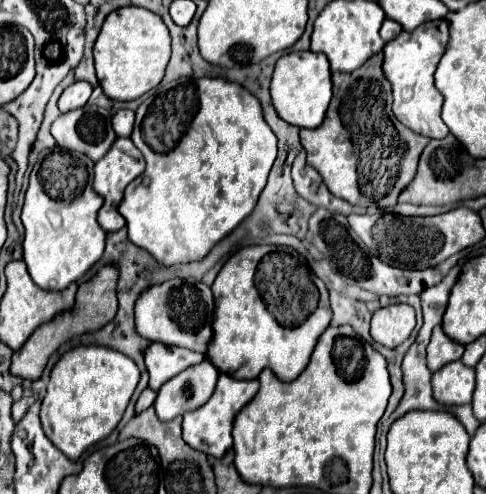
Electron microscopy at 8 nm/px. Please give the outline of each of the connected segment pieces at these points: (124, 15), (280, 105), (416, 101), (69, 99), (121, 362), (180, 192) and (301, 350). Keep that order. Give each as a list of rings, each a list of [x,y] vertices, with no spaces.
[[[125,6],[105,18],[93,48],[93,56],[99,86],[103,88],[105,96],[113,100],[135,100],[161,82],[171,56],[171,36],[163,20],[151,10]]]
[[[289,52],[275,64],[271,80],[271,98],[277,114],[299,128],[317,128],[323,122],[325,110],[331,100],[331,70],[325,54],[315,52]]]
[[[435,20],[435,22],[423,22],[413,32],[403,30],[395,40],[387,42],[383,48],[385,52],[383,72],[393,86],[393,98],[395,98],[393,112],[401,120],[401,124],[427,138],[441,138],[449,134],[449,128],[441,120],[443,96],[433,84],[433,72],[441,56],[445,54],[447,40],[449,40],[447,22]]]
[[[73,82],[71,86],[67,86],[59,98],[59,110],[61,112],[69,112],[69,110],[77,110],[81,106],[87,104],[89,96],[91,96],[91,84],[89,82]]]
[[[77,346],[65,352],[51,370],[47,394],[41,402],[39,418],[45,436],[69,460],[77,460],[89,446],[103,440],[115,430],[137,382],[137,364],[129,356],[113,348]]]
[[[195,80],[199,110],[179,144],[168,153],[154,152],[143,140],[141,124],[154,98],[143,101],[135,111],[131,140],[147,160],[145,172],[125,188],[125,196],[119,204],[119,212],[127,220],[129,238],[133,244],[145,248],[165,266],[179,262],[193,262],[207,256],[207,252],[237,228],[255,208],[261,190],[267,184],[267,174],[277,156],[277,136],[263,120],[259,100],[237,82],[229,80]]]
[[[261,244],[237,250],[219,270],[211,290],[217,308],[207,358],[219,372],[237,380],[253,380],[263,368],[271,368],[281,380],[295,380],[305,370],[319,336],[331,322],[309,322],[319,292],[305,258],[287,246]]]

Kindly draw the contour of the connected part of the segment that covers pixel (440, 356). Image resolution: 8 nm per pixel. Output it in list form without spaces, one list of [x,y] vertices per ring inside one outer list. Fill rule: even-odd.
[[[441,324],[435,326],[433,334],[431,334],[431,342],[427,346],[427,366],[429,366],[429,370],[437,372],[443,364],[449,364],[449,362],[461,358],[463,350],[465,350],[465,346],[455,342],[455,340],[451,340],[443,332]]]

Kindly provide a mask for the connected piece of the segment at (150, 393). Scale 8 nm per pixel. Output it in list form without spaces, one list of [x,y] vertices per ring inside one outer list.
[[[145,388],[145,390],[139,394],[139,398],[137,398],[135,412],[143,412],[145,408],[153,406],[153,400],[155,400],[155,396],[157,396],[157,392],[155,392],[155,390],[151,390],[151,388]]]

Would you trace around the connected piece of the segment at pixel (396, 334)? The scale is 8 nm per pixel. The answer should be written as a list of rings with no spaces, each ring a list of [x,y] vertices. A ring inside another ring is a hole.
[[[391,304],[379,308],[371,320],[371,336],[375,342],[395,348],[409,338],[409,304]]]

